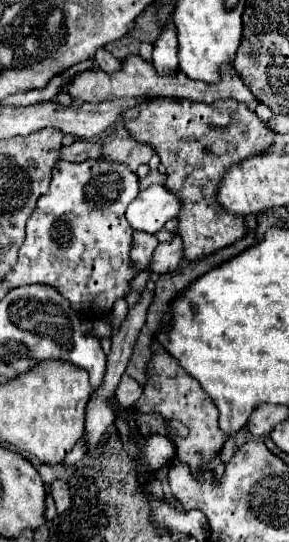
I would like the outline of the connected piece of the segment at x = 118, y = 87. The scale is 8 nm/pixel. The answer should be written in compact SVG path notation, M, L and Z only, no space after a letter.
M131 55L123 61L123 69L117 73L105 73L101 69L91 69L91 71L83 71L79 75L73 77L73 81L67 85L69 95L79 99L79 101L87 101L87 103L101 103L107 99L119 99L119 97L175 97L175 99L189 99L189 101L201 101L211 105L213 101L219 99L237 99L243 101L251 111L257 107L257 99L253 97L253 93L249 91L249 87L241 81L241 77L237 75L237 71L231 65L225 65L221 69L221 83L217 85L209 85L203 81L193 81L189 77L185 77L185 73L177 73L173 77L161 77L157 75L157 71L153 69L151 63L143 61L137 55Z

